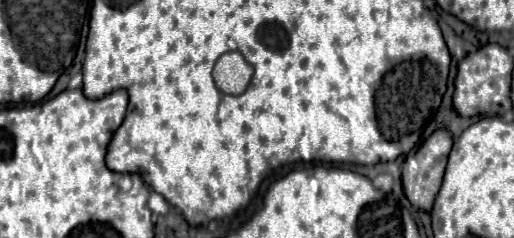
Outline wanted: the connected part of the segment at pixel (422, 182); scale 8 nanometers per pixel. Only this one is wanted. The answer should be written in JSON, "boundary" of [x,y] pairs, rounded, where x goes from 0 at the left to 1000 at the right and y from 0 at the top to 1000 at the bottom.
{"boundary":[[[864,542],[840,559],[805,651],[794,651],[782,702],[782,777],[794,845],[837,895],[848,811],[856,803],[872,643],[879,626],[879,567]]]}

